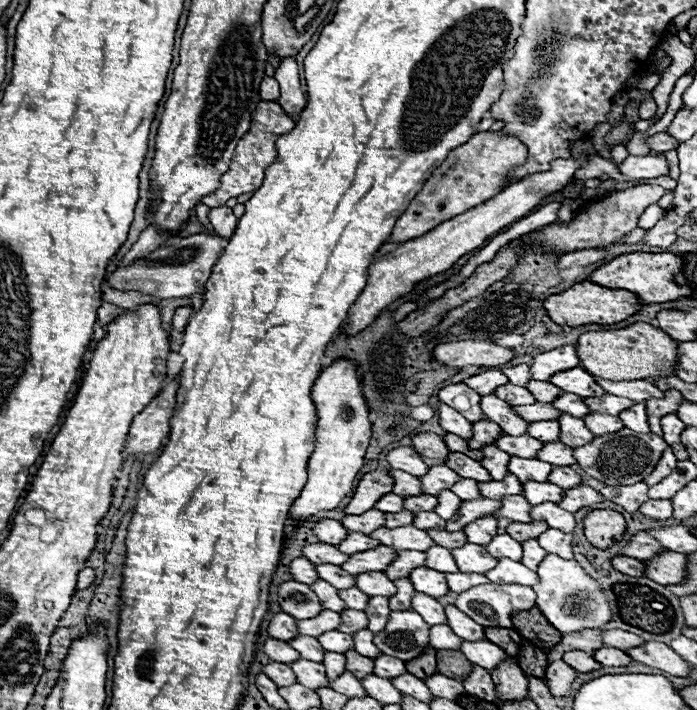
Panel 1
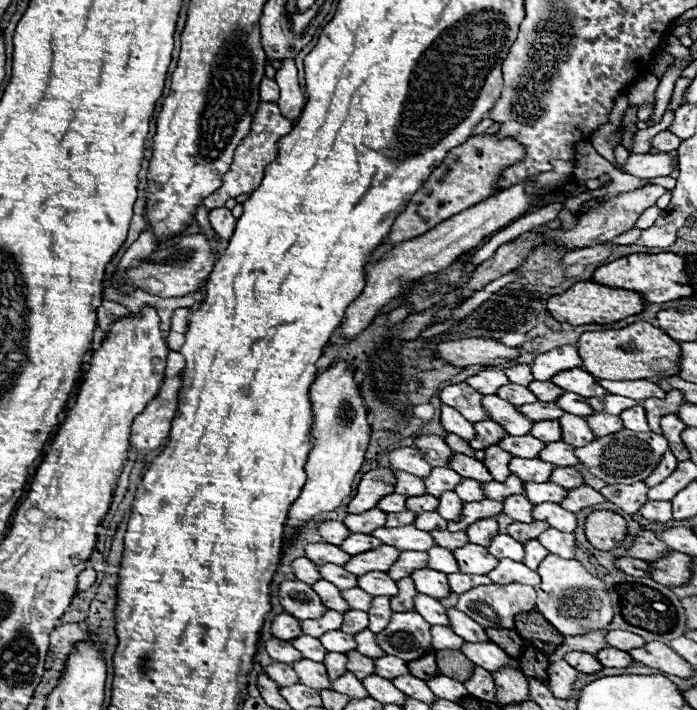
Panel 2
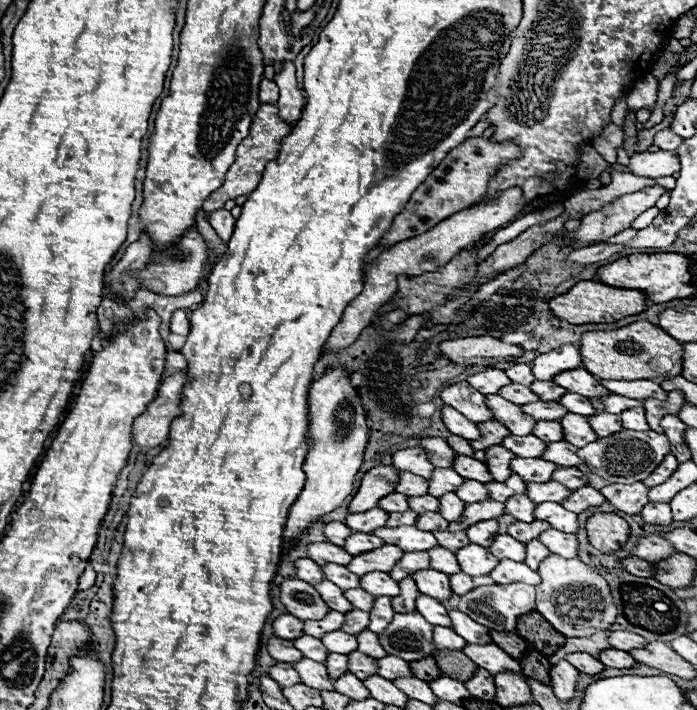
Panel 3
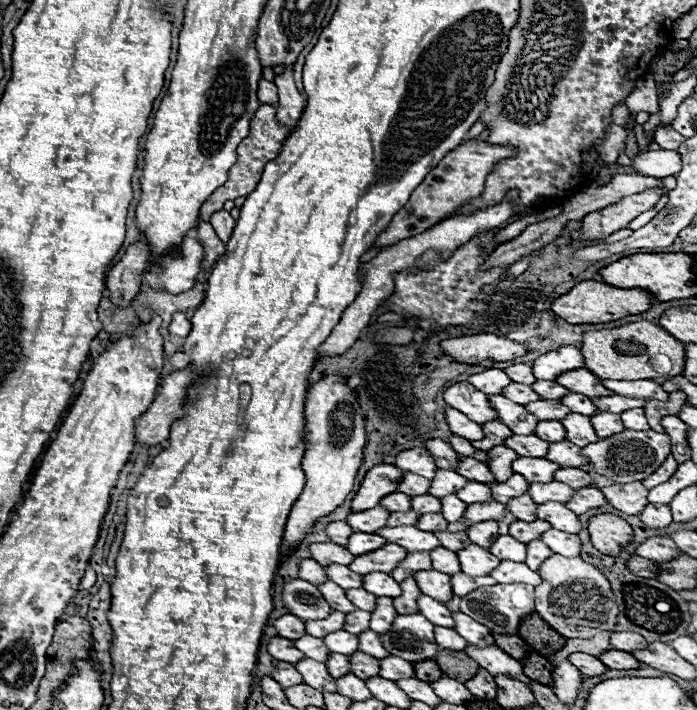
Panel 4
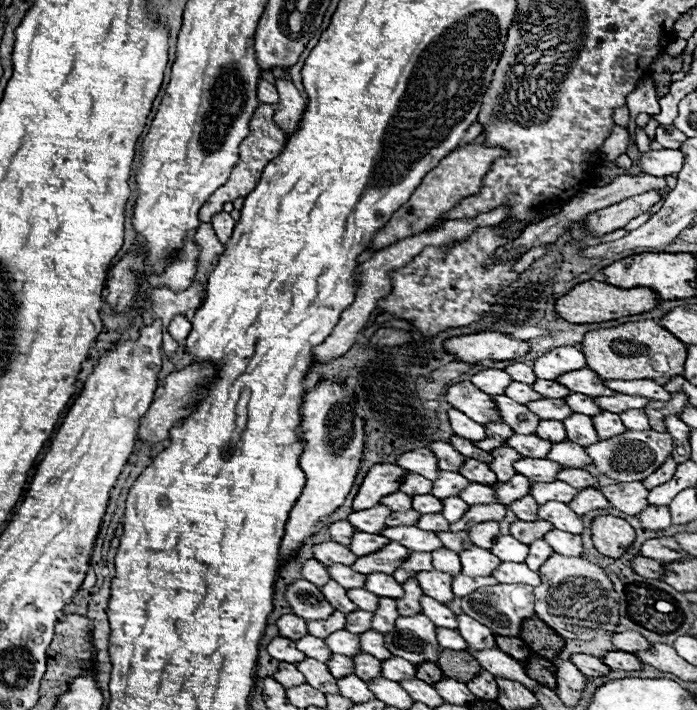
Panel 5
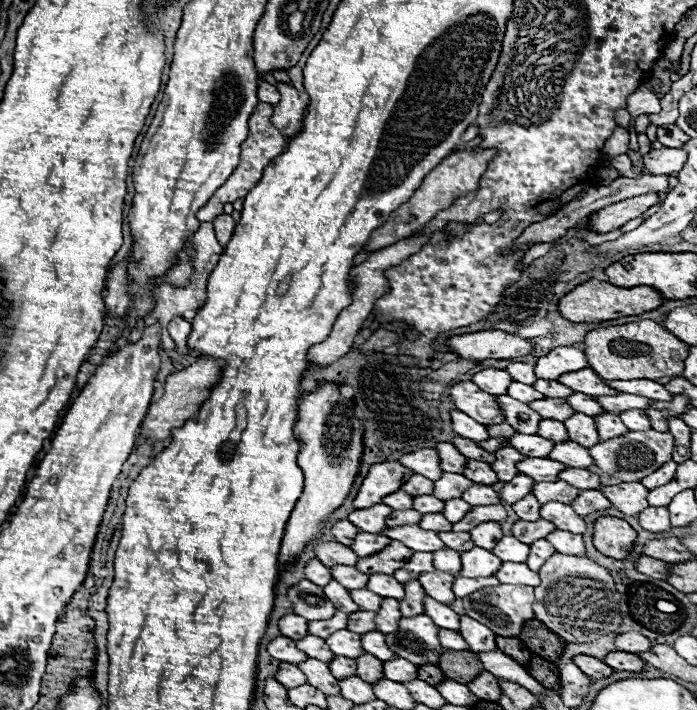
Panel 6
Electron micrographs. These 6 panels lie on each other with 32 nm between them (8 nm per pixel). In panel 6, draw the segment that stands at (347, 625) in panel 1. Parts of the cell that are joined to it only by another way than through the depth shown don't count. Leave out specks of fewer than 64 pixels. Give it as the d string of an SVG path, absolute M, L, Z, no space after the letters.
M358 610L348 614L348 630L356 632L356 634L366 634L374 630L374 616L376 612L368 612L368 610Z

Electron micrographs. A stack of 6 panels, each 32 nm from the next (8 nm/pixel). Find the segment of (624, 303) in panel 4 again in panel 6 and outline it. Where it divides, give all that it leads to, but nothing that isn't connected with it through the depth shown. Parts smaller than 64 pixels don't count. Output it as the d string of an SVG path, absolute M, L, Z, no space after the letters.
M588 280L584 284L578 284L572 292L560 298L558 312L570 320L570 322L604 322L604 320L616 320L622 316L636 316L650 312L658 306L662 306L664 298L660 292L648 286L634 286L634 288L616 288L610 282L600 280Z

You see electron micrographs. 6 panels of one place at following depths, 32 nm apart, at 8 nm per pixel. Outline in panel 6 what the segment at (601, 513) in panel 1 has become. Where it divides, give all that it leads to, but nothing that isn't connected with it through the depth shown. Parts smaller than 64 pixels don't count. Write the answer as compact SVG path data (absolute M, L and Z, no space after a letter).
M600 516L594 522L594 546L614 560L626 558L636 540L636 530L622 518Z

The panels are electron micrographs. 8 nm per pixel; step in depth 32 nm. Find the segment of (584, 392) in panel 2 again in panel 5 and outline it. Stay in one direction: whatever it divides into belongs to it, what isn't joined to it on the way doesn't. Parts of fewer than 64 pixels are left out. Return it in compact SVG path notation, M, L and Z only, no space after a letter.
M588 368L566 372L566 374L558 376L556 382L560 382L562 386L566 386L566 388L572 390L572 392L586 394L586 396L590 396L590 398L600 396L600 394L616 394L614 390L608 390L608 388L602 384L602 378L596 376L596 374L594 374L592 370L588 370Z

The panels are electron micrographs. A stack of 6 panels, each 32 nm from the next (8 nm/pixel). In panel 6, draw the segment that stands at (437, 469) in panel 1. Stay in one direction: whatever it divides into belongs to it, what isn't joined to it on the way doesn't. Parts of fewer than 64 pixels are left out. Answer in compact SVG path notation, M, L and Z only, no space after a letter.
M444 472L440 476L440 480L434 482L434 494L440 500L448 500L448 498L460 498L462 492L472 486L472 480L464 478L462 474L452 474L452 472Z

